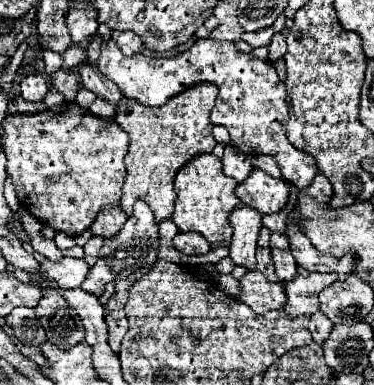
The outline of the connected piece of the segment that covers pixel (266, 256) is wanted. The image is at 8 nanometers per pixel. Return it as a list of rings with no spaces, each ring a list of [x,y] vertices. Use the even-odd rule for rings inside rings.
[[[257,247],[257,271],[261,271],[269,281],[277,281],[269,247]]]

